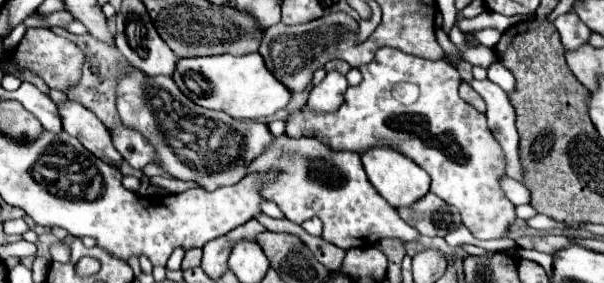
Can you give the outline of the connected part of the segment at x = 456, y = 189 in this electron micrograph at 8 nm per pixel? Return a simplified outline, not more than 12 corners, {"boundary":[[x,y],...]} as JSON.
{"boundary":[[380,48],[330,116],[286,136],[360,156],[388,146],[430,174],[474,238],[516,206],[458,70]]}

